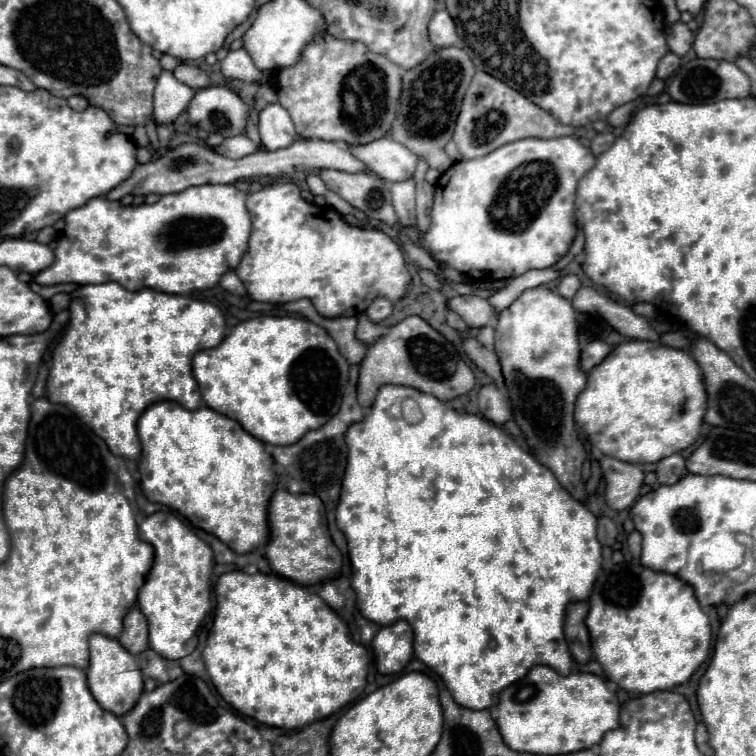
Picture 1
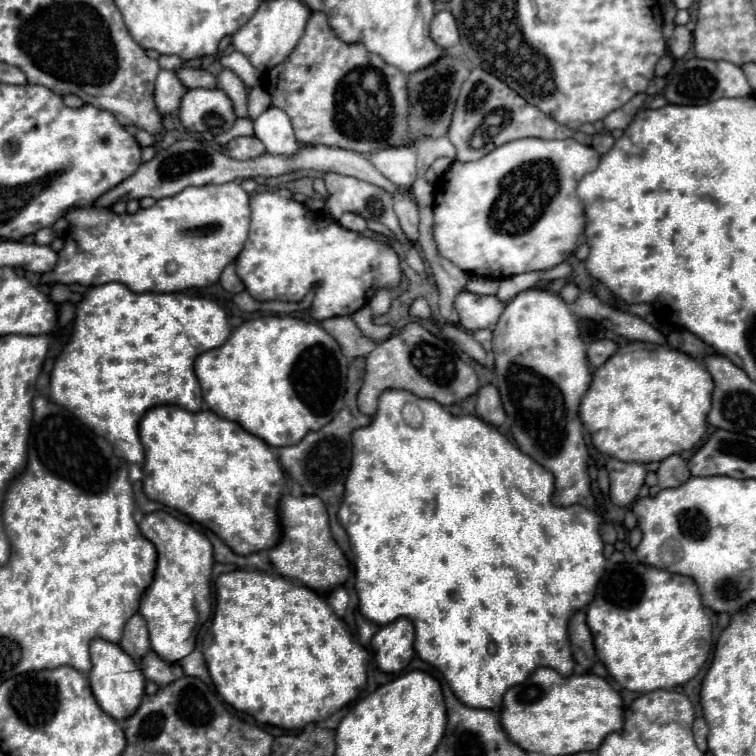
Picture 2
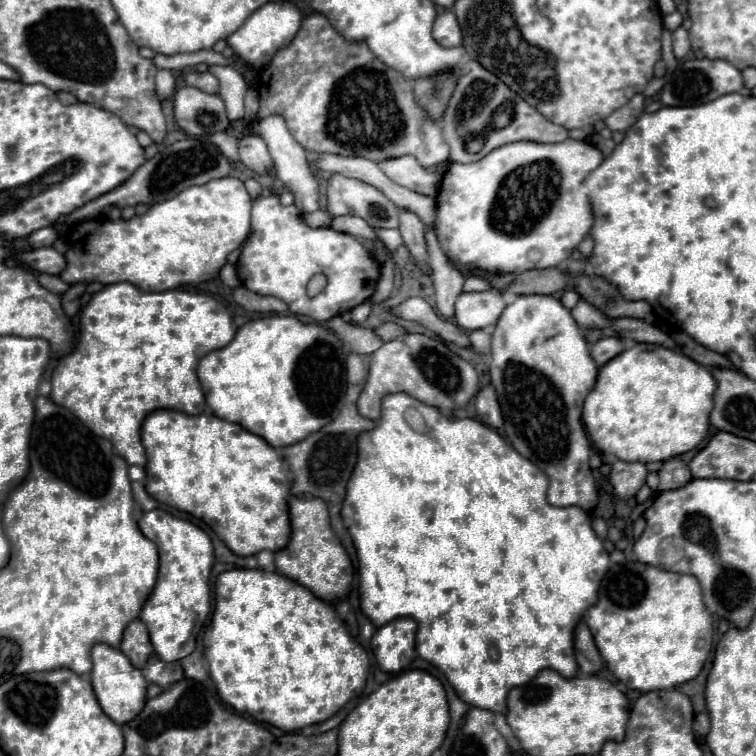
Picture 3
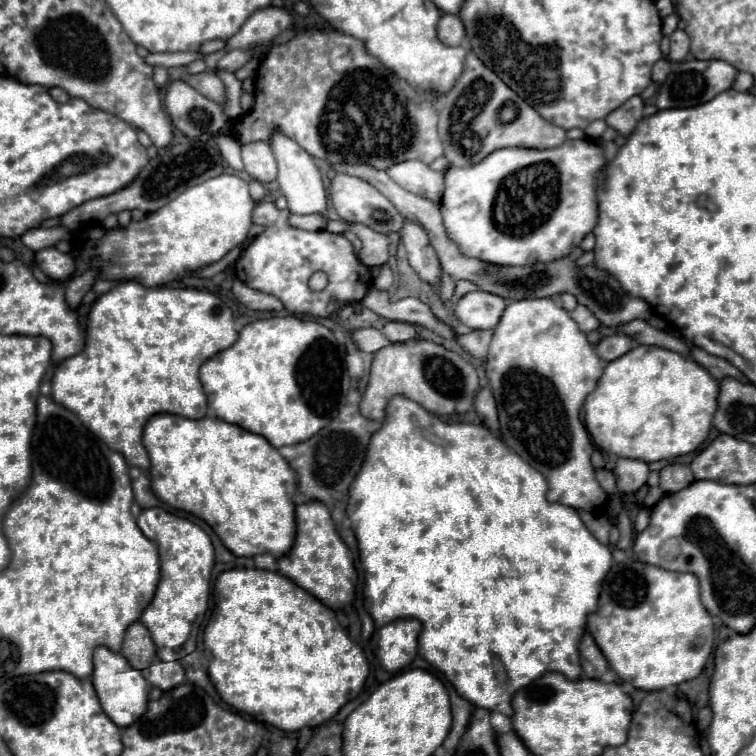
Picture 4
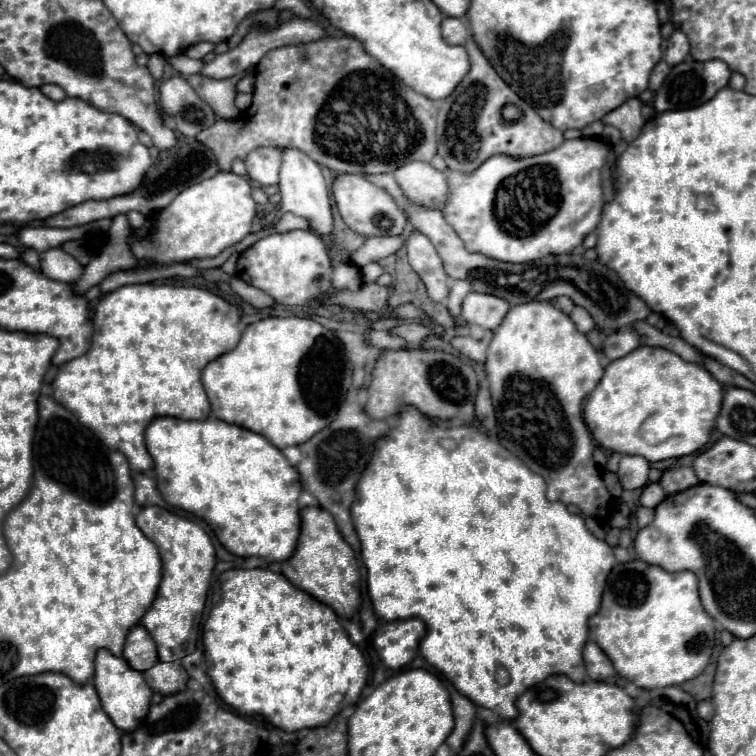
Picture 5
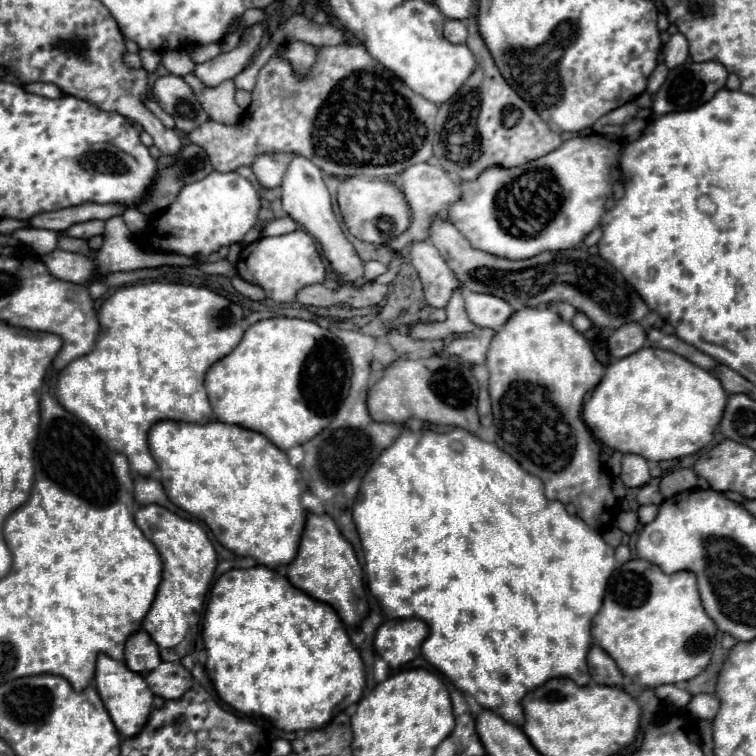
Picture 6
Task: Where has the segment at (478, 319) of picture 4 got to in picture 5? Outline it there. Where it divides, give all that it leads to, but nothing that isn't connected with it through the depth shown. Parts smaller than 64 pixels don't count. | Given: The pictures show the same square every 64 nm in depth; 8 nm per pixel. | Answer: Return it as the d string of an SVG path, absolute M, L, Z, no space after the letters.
M470 292L462 304L462 318L466 324L478 324L488 330L496 330L504 316L508 314L510 304L492 294Z

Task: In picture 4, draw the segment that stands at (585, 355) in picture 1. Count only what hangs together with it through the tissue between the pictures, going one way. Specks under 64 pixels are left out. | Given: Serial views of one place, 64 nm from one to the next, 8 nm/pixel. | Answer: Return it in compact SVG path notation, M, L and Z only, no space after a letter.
M614 334L614 336L608 336L608 338L602 338L600 344L596 346L596 352L602 360L610 362L610 360L616 360L620 356L624 356L628 350L634 348L634 342L630 336L626 334Z

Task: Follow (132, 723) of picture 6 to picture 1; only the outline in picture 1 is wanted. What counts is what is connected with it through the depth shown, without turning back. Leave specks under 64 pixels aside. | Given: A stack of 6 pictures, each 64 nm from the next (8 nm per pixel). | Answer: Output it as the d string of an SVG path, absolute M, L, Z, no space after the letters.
M102 634L90 636L90 668L86 670L86 674L88 674L90 692L96 698L96 702L106 712L112 712L118 718L122 718L126 712L134 708L134 704L138 702L144 690L144 680L142 680L142 672L138 670L136 656L124 650L118 640Z

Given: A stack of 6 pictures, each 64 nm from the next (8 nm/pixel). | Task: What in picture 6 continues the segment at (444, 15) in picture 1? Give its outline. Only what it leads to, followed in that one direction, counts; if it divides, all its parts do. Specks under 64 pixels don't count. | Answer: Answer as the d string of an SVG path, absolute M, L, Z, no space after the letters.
M446 20L446 24L444 24L444 36L452 44L464 44L466 36L468 36L466 22L462 22L462 20Z

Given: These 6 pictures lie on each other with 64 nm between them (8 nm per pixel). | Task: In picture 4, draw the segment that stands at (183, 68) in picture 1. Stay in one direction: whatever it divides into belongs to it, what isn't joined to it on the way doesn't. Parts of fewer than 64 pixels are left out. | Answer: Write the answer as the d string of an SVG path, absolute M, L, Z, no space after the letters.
M214 72L192 74L192 76L188 76L188 84L192 84L192 88L196 88L196 92L200 92L202 96L206 96L208 100L212 100L216 104L224 104L226 102L224 82Z

